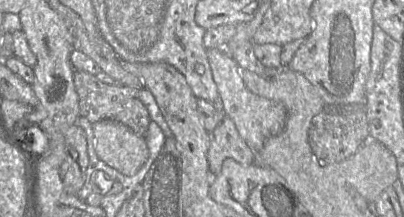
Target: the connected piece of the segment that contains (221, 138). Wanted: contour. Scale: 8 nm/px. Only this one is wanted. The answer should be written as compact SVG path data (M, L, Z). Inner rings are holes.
M220 108L219 122L210 133L208 162L211 173L220 174L227 158L243 165L257 163L256 153L241 138L234 121Z

